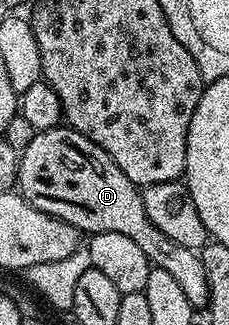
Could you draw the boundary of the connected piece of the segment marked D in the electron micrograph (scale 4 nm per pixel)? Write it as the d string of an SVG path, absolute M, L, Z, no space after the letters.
M65 125L36 131L32 141L20 151L16 187L33 207L60 217L60 221L68 221L68 225L76 225L80 232L121 233L136 241L138 248L148 256L151 267L164 269L164 273L176 280L188 305L195 309L209 308L210 286L201 254L176 245L176 241L164 237L164 233L148 221L141 190L120 173L116 161L112 161L100 145L88 141L79 131Z

